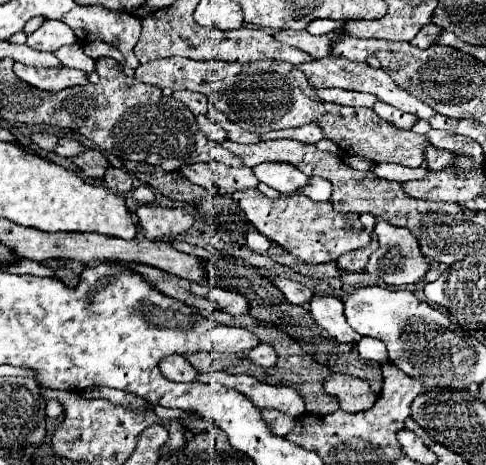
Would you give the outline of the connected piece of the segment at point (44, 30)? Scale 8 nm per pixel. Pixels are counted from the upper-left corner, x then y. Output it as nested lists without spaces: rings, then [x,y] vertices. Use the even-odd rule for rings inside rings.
[[[44,20],[44,24],[28,36],[28,46],[34,50],[54,52],[64,44],[74,44],[76,36],[72,28],[60,20]]]

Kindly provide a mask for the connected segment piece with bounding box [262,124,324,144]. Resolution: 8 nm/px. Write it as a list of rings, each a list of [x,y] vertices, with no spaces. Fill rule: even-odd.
[[[304,124],[300,128],[288,128],[288,130],[274,130],[262,136],[262,140],[272,140],[272,138],[290,138],[290,140],[298,140],[304,144],[316,144],[318,140],[324,138],[324,134],[320,132],[320,128],[316,128],[316,124]]]

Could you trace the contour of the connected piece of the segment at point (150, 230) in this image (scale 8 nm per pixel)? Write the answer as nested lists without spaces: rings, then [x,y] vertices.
[[[140,206],[136,212],[149,240],[162,241],[184,234],[192,226],[192,216],[182,208]]]

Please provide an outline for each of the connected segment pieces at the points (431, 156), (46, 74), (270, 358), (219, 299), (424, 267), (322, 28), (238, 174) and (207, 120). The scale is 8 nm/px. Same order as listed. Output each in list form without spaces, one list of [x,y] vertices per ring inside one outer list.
[[[426,144],[426,162],[430,170],[440,170],[440,168],[448,168],[448,164],[456,164],[456,154],[452,152],[444,152],[444,150],[436,150],[430,144]]]
[[[16,62],[14,74],[20,80],[28,82],[30,86],[38,90],[48,90],[48,92],[88,84],[88,74],[84,70],[70,70],[70,68],[34,68],[34,66],[24,66]]]
[[[258,344],[256,348],[248,350],[246,356],[248,356],[254,364],[260,364],[260,366],[264,366],[264,368],[276,364],[276,352],[274,352],[274,348],[272,348],[270,344]]]
[[[219,286],[212,287],[207,298],[220,306],[220,310],[237,316],[250,312],[250,305],[248,300],[237,292],[232,292]]]
[[[380,220],[374,228],[380,248],[370,256],[370,262],[366,266],[366,272],[376,274],[380,280],[384,280],[388,286],[406,286],[406,284],[416,284],[420,278],[426,276],[430,270],[430,264],[426,262],[426,256],[420,252],[420,246],[416,244],[416,236],[412,236],[410,230],[388,224]]]
[[[312,20],[312,24],[308,24],[308,32],[310,34],[326,34],[326,32],[332,32],[332,30],[338,30],[342,26],[342,22],[338,20]]]
[[[198,162],[180,168],[180,172],[202,188],[216,186],[224,194],[234,194],[242,188],[256,188],[258,180],[248,166],[226,166],[220,162]]]
[[[198,116],[196,120],[198,120],[200,132],[202,132],[208,140],[212,140],[212,142],[222,142],[222,140],[226,138],[226,132],[224,132],[210,116]]]

